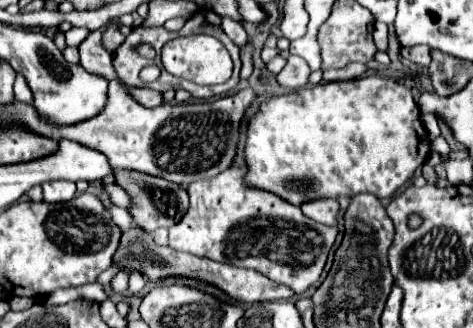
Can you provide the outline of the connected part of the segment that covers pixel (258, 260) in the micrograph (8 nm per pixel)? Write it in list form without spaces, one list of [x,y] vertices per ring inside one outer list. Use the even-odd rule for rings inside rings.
[[[230,167],[214,179],[194,181],[188,187],[188,213],[180,223],[172,225],[168,241],[178,251],[242,269],[256,269],[276,283],[290,285],[296,295],[302,295],[318,281],[338,229],[318,225],[304,217],[300,207],[288,205],[288,201],[274,193],[246,187],[244,173],[244,167]]]

